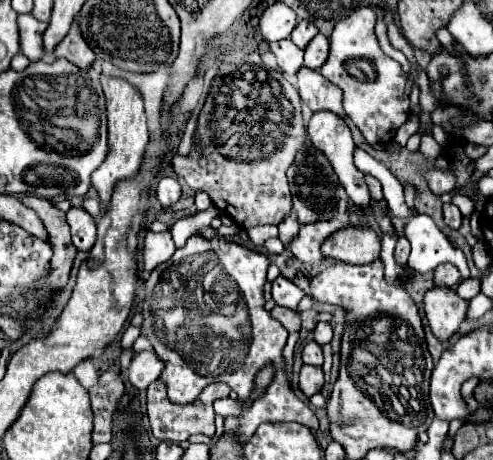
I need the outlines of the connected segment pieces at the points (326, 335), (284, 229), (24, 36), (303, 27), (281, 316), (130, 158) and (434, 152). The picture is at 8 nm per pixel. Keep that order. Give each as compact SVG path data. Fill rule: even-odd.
M318 323L314 329L314 341L318 345L326 345L332 341L332 327L328 323Z
M290 213L290 215L284 217L284 221L278 225L278 229L280 229L280 239L282 239L282 243L288 247L288 241L292 241L292 237L296 237L296 231L300 229L300 223L298 223L296 215Z
M18 15L18 27L20 27L20 49L30 59L42 59L44 55L44 43L42 35L48 27L48 23L38 21L34 15Z
M300 21L298 25L296 25L296 29L292 31L292 41L300 47L300 49L304 49L312 39L314 39L314 35L318 35L318 27L316 25L312 25L310 21Z
M276 305L276 307L270 311L270 315L272 315L276 321L280 321L280 323L288 329L288 333L300 331L300 315L298 315L298 313L292 313L290 309L284 309L284 307Z
M100 77L104 95L106 95L106 113L108 113L108 141L110 141L110 153L104 159L104 163L92 173L92 185L96 187L100 199L108 205L112 197L112 189L116 181L128 179L140 171L142 155L148 143L148 127L146 127L146 111L144 101L138 89L134 89L126 79L122 77Z
M422 133L422 145L420 145L420 153L426 159L436 159L442 153L442 147L432 139L430 133Z

